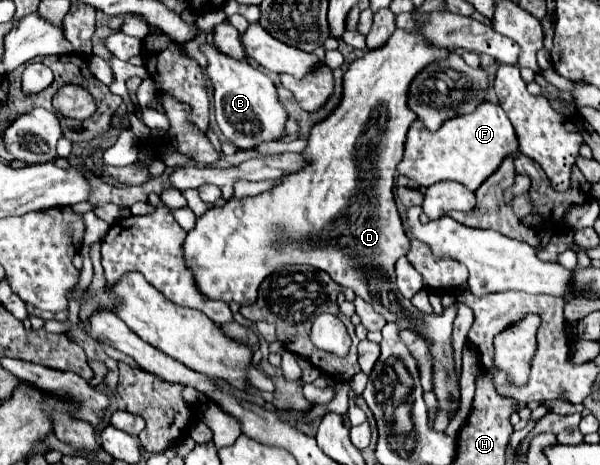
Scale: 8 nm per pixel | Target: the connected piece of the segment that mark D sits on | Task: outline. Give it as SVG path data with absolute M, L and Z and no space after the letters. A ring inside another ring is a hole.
M396 29L388 43L380 49L366 51L364 57L356 59L348 71L344 73L344 97L338 109L322 123L314 125L308 137L308 147L304 155L308 155L310 165L298 173L284 175L282 185L272 191L264 191L256 197L232 197L222 207L214 207L206 211L196 227L188 233L184 241L186 263L192 269L200 291L210 299L220 301L236 301L240 305L252 305L256 301L256 293L260 283L276 269L284 265L312 265L316 269L326 271L338 285L350 287L358 297L374 307L376 313L384 315L386 321L396 323L400 329L414 329L416 333L432 339L432 357L434 357L434 393L440 401L438 415L434 421L436 431L444 431L450 423L450 411L460 401L460 387L456 383L450 335L452 321L456 317L456 307L444 309L442 315L422 315L416 311L398 289L396 289L396 273L394 265L400 257L404 257L410 249L410 239L402 227L400 213L394 201L394 175L396 165L402 161L406 133L416 119L416 115L408 109L408 85L412 77L424 65L446 57L446 49L436 49L428 45L420 35L406 33Z

